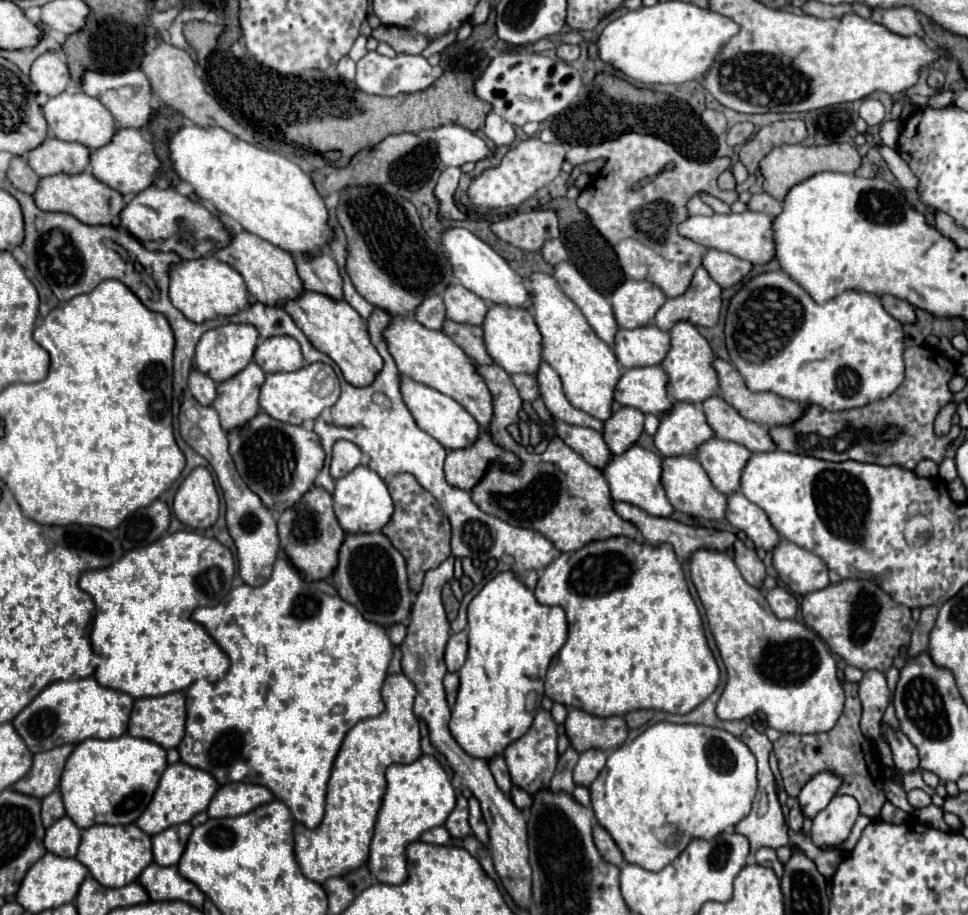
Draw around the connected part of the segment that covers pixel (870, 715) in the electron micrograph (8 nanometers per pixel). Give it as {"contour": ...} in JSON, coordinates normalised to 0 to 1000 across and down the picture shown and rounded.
{"contour":[[[897,732],[893,734],[893,741],[888,743],[888,765],[890,765],[890,800],[893,804],[907,809],[909,804],[909,791],[911,791],[911,780],[917,772],[919,754],[915,750],[915,739],[907,732]]]}

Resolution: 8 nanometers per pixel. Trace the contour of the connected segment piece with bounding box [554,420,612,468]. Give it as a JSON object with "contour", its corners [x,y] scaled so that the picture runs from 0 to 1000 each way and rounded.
{"contour":[[[572,459],[572,468],[574,468],[576,477],[591,492],[595,492],[607,507],[612,507],[616,511],[624,511],[624,507],[628,507],[628,498],[632,498],[632,494],[628,494],[628,487],[624,485],[624,479],[620,477],[620,472],[616,472],[612,468],[589,466],[579,459],[576,461]]]}

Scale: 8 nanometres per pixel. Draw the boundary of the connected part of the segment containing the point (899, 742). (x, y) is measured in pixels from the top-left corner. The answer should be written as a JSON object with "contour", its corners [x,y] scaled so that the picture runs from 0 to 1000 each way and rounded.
{"contour":[[[911,793],[911,796],[913,796],[913,804],[919,811],[926,839],[934,846],[946,844],[950,839],[950,828],[948,828],[948,822],[946,822],[944,813],[930,798],[921,798],[917,793]]]}

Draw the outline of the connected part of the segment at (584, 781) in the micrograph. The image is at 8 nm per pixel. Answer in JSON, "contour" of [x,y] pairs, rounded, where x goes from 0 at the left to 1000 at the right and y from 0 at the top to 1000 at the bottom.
{"contour":[[[605,820],[605,822],[601,822],[599,831],[597,831],[595,839],[593,839],[595,859],[607,861],[612,857],[612,852],[616,852],[620,842],[624,839],[624,831],[626,831],[626,822],[622,822],[622,820]]]}

